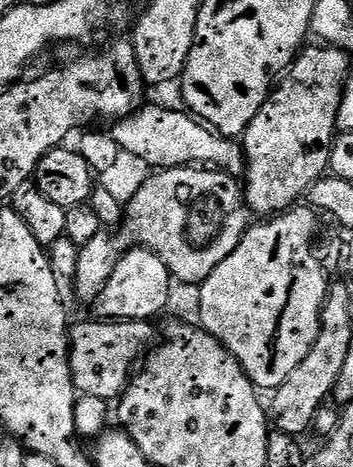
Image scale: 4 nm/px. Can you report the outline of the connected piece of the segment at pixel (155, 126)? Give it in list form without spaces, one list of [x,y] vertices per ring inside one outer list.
[[[140,106],[138,111],[122,116],[110,128],[109,134],[115,138],[120,152],[132,155],[135,159],[144,159],[151,169],[168,167],[190,167],[192,165],[210,165],[225,171],[228,175],[242,176],[245,171],[245,156],[242,142],[221,135],[208,124],[200,121],[186,110],[174,111],[171,107]]]

